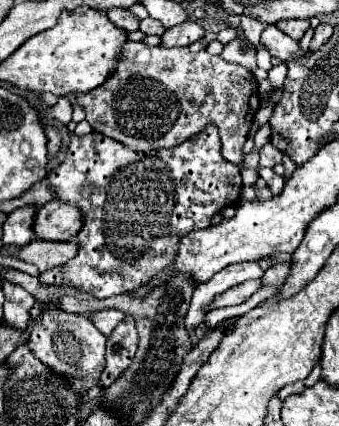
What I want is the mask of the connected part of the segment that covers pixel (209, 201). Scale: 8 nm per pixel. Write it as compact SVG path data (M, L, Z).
M208 125L204 133L184 141L174 149L152 151L148 157L146 153L132 151L100 133L88 133L84 137L70 133L66 159L48 175L48 185L58 191L56 199L70 201L80 207L84 215L84 227L76 235L80 249L78 255L66 265L44 271L40 281L46 285L70 285L88 291L98 299L144 287L154 273L172 265L176 247L186 233L206 229L214 213L234 205L240 199L240 169L222 159L220 147L220 137L214 125Z

